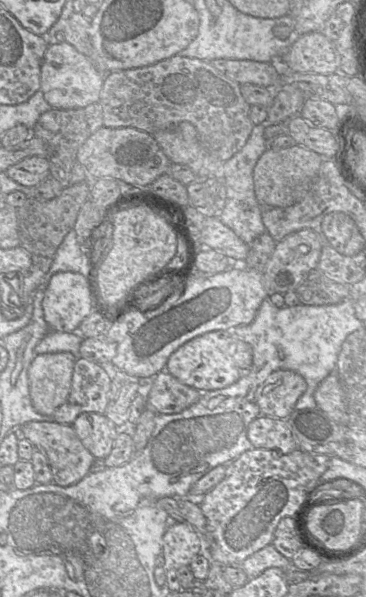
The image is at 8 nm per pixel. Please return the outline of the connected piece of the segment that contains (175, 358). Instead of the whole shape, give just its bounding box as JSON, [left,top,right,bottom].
[164,330,243,392]

